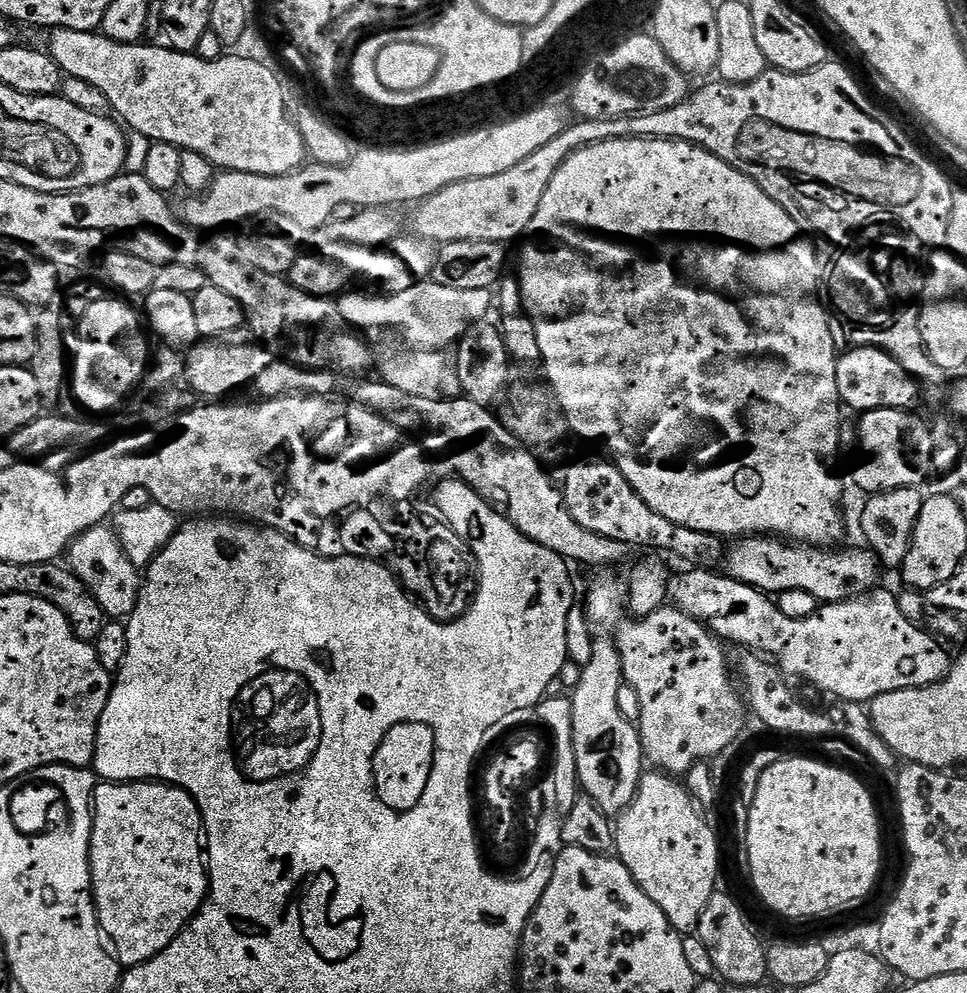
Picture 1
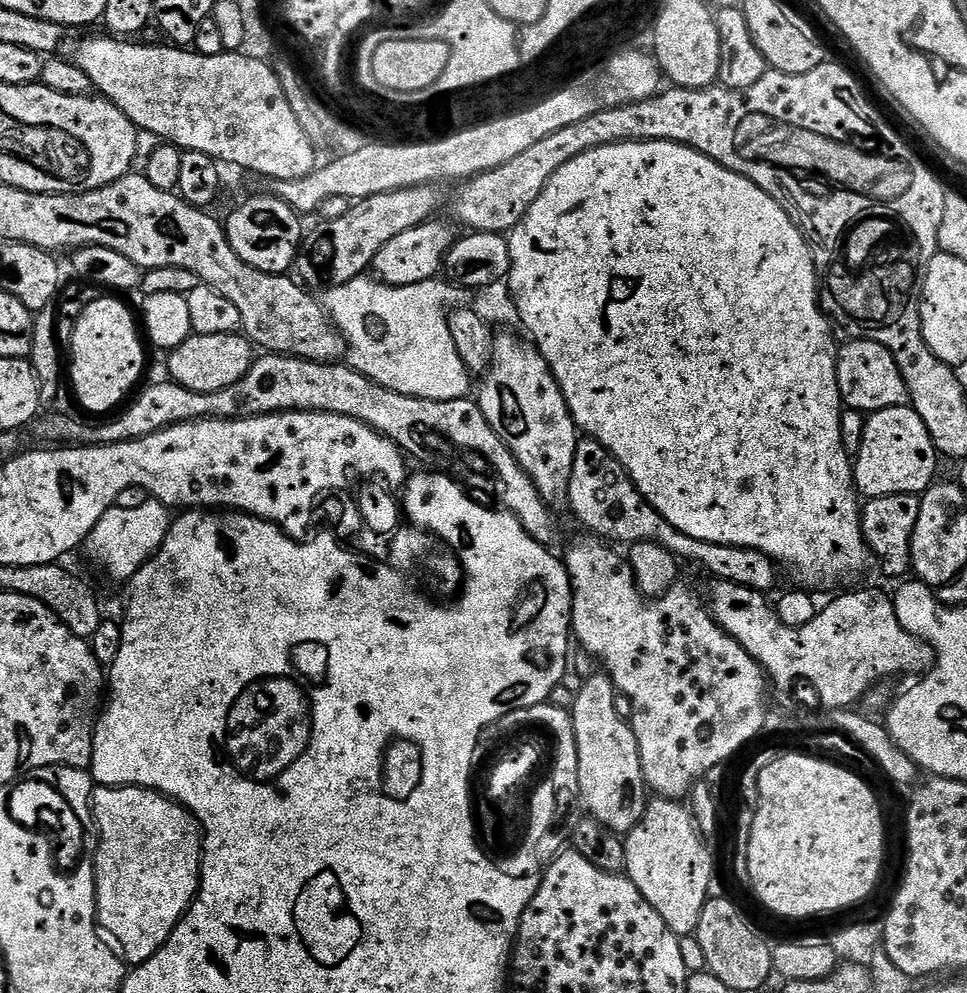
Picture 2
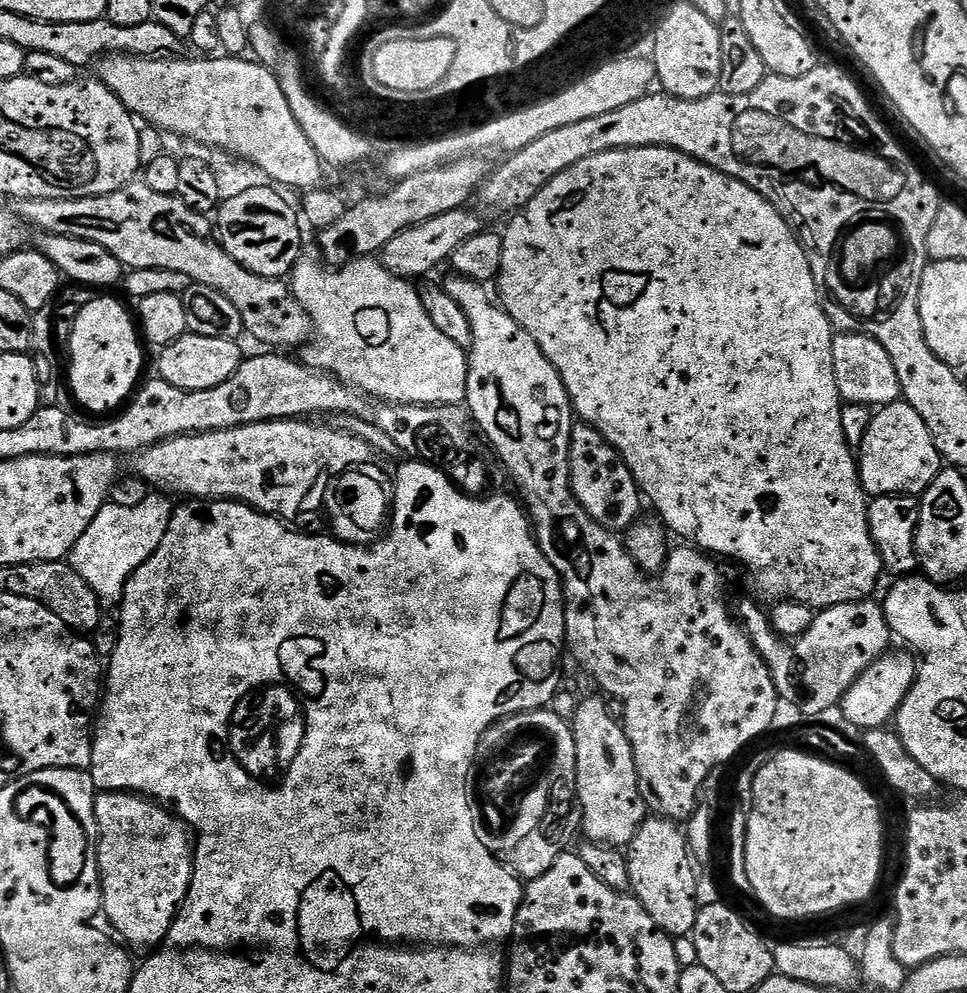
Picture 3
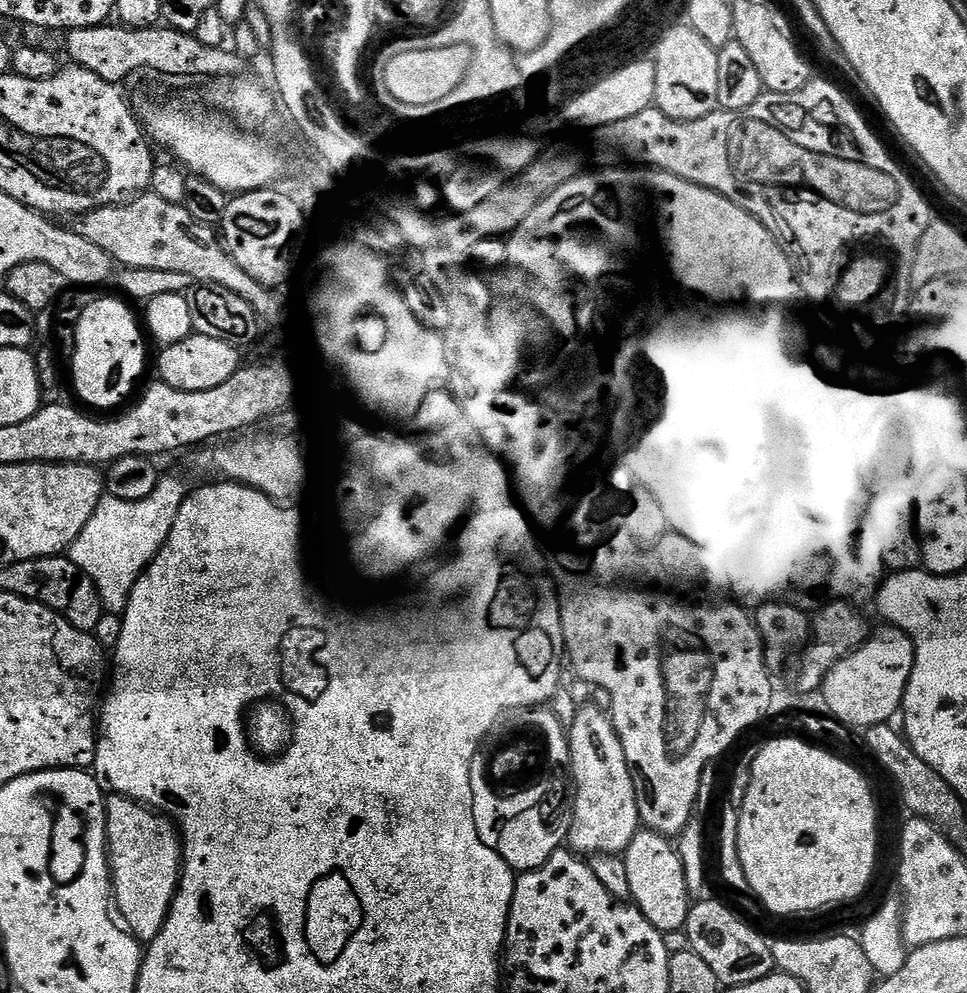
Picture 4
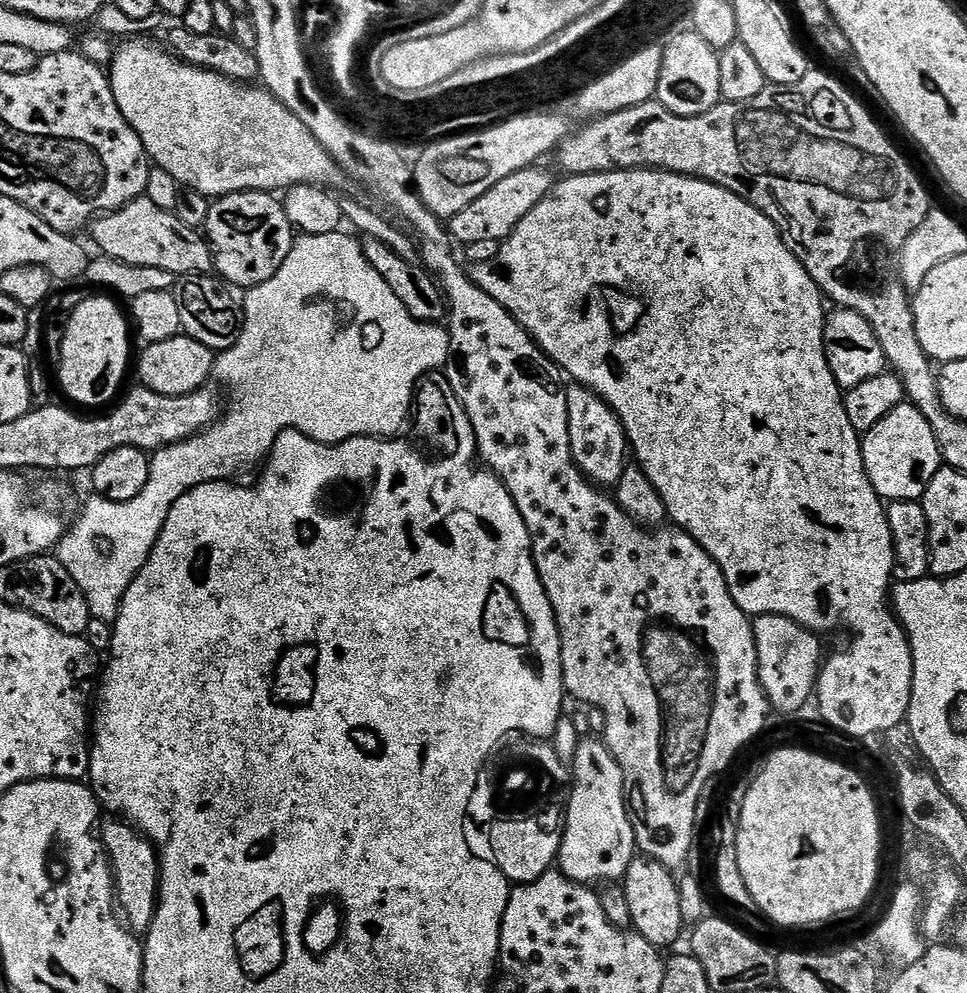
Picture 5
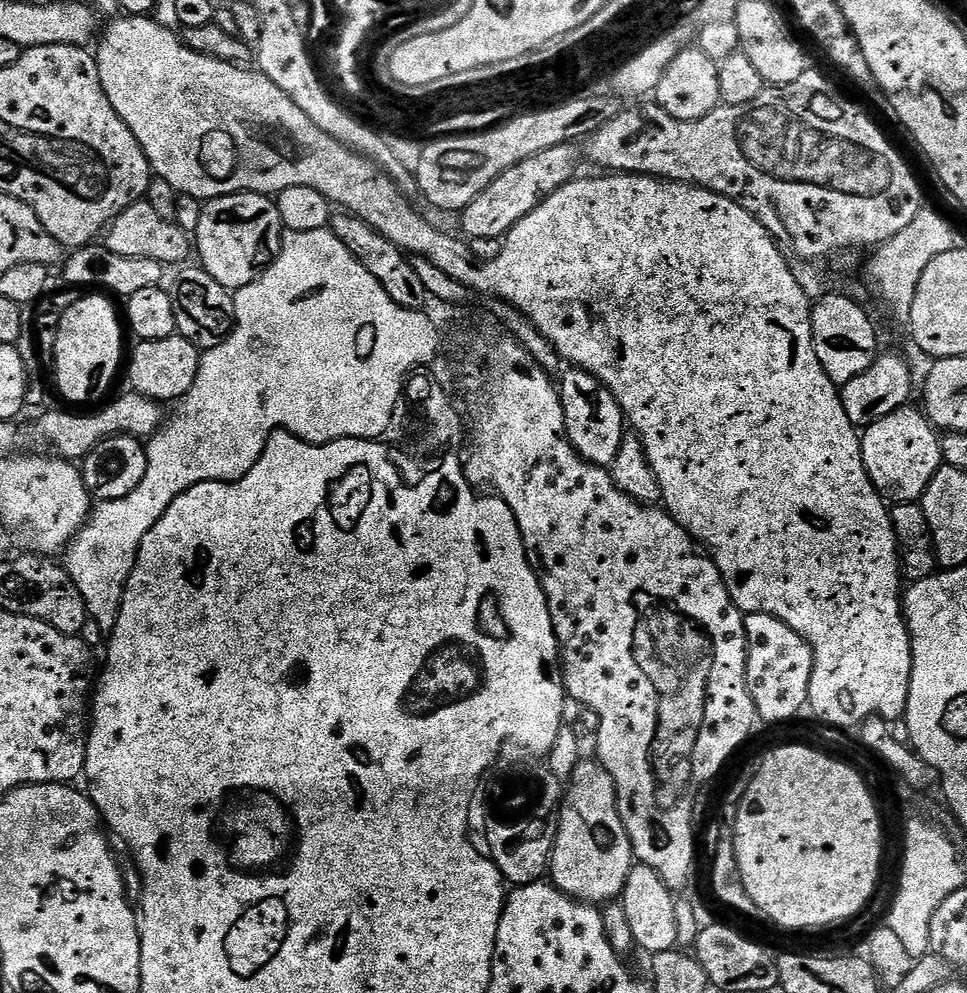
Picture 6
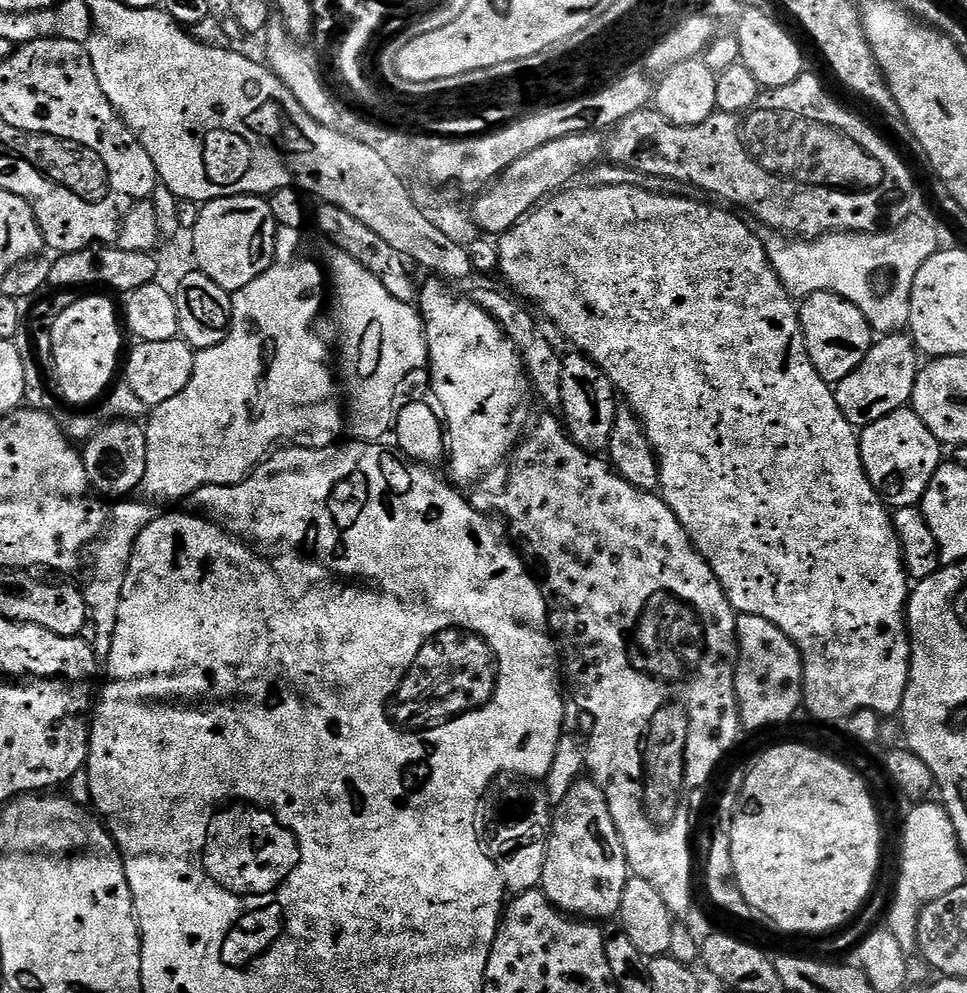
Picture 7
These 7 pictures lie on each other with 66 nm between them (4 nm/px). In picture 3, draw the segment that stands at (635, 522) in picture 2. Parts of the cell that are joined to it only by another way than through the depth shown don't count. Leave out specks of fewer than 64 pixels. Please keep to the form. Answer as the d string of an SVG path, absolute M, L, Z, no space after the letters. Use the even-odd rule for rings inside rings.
M583 422L572 425L570 434L570 478L574 498L602 526L611 532L622 534L635 520L641 519L640 500L642 493L640 485L632 476L631 470L610 442L594 426Z

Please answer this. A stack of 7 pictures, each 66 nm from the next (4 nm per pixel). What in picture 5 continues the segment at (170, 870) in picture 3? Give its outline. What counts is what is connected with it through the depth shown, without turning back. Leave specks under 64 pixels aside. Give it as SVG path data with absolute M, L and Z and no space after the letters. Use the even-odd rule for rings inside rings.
M112 818L102 828L102 843L114 877L114 900L133 933L147 933L156 917L156 902L160 894L160 858L158 849L147 836L120 818Z

